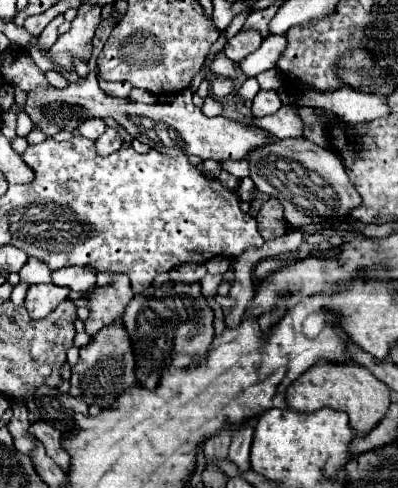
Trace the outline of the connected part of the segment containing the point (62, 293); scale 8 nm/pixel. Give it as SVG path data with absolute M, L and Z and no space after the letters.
M31 284L25 296L25 308L31 318L41 320L55 310L55 306L69 296L67 286L55 284Z

